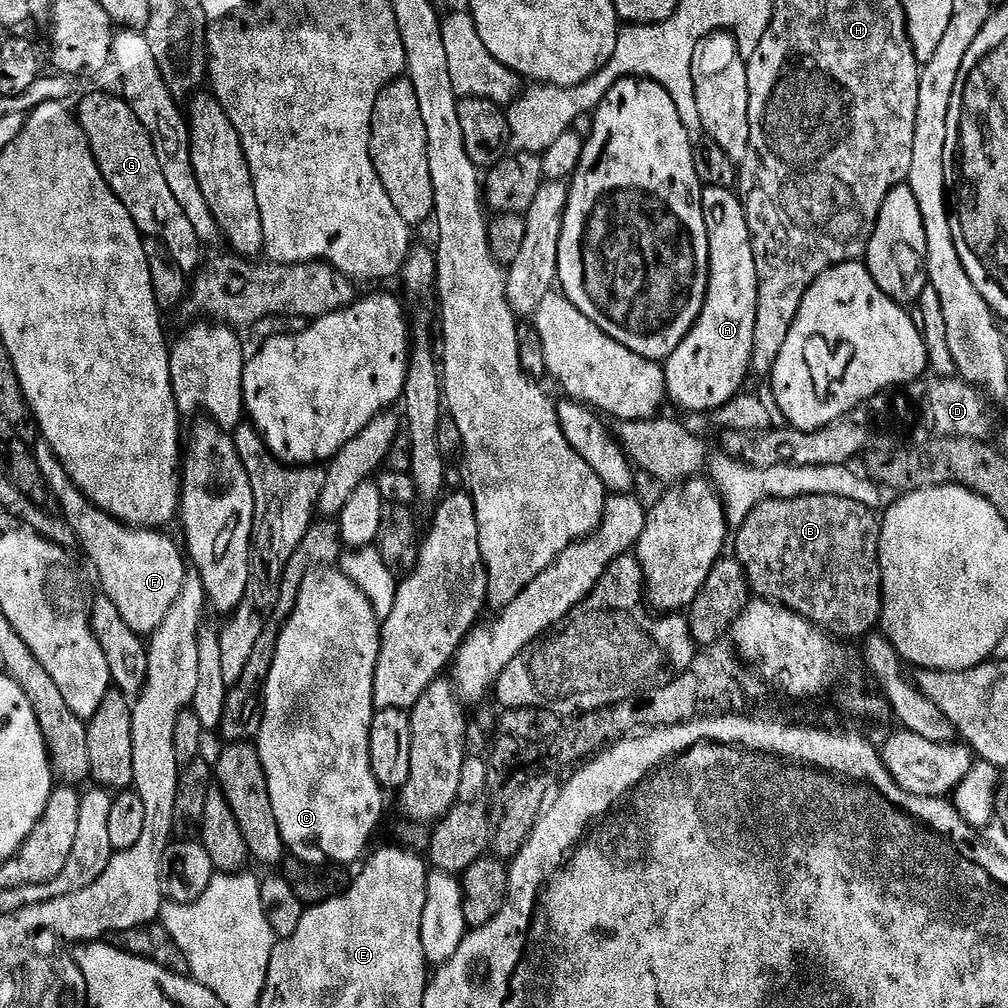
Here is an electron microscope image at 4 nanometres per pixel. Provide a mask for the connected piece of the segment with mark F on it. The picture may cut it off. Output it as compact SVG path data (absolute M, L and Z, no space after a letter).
M43 438L37 439L34 445L38 470L42 470L42 478L48 483L51 499L56 499L59 515L64 517L70 526L74 526L74 534L78 541L79 551L88 555L96 576L100 579L103 595L118 606L118 614L122 614L126 626L142 637L151 637L158 626L162 626L162 618L170 612L174 598L184 585L186 575L186 556L181 545L167 536L167 531L150 528L133 527L103 512L66 474L66 466L58 458L58 454Z

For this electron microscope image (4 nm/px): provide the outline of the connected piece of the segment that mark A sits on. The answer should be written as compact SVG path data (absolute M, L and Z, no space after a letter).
M705 187L702 194L702 210L708 231L708 293L700 316L692 331L663 361L664 387L669 401L688 412L711 414L730 402L745 387L744 379L750 376L752 347L754 346L754 318L758 306L758 270L754 262L752 235L746 222L744 203L731 188Z

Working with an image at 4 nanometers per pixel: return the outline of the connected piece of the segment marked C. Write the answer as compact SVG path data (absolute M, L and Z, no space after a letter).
M339 567L310 569L306 578L302 578L296 605L274 650L270 678L264 687L264 717L254 741L262 758L262 770L266 770L270 806L274 806L274 818L278 818L278 830L285 845L292 849L313 844L324 855L321 857L340 866L359 861L369 851L368 843L384 812L386 792L370 766L370 726L377 709L374 670L380 653L380 625L366 594Z

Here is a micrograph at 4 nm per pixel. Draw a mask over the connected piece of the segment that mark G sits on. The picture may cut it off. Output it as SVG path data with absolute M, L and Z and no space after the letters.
M92 92L81 102L78 111L80 125L90 142L98 170L122 206L126 206L130 218L134 218L136 228L145 237L164 243L179 271L181 268L189 274L195 273L202 263L198 234L194 234L194 226L190 226L186 214L182 214L182 206L178 206L166 177L162 175L162 166L158 166L158 154L154 154L146 126L138 122L138 114L134 114L128 101L116 96Z

